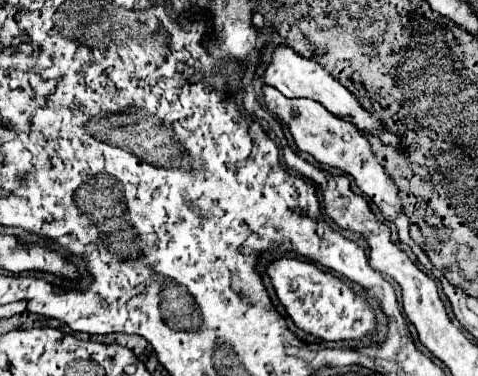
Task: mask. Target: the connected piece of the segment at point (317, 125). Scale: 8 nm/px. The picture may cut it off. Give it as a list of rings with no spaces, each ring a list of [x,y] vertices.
[[[264,87],[264,103],[266,103],[266,107],[268,107],[270,113],[274,113],[284,125],[288,125],[288,129],[290,129],[290,133],[292,133],[292,137],[294,137],[294,141],[296,141],[296,145],[298,145],[300,151],[310,153],[310,155],[312,155],[318,163],[322,163],[322,165],[336,167],[336,169],[340,169],[342,173],[350,173],[350,175],[354,177],[354,181],[356,181],[356,185],[360,187],[360,191],[366,193],[366,195],[376,203],[376,207],[380,209],[380,213],[384,215],[386,221],[392,221],[392,223],[398,227],[400,241],[406,243],[406,245],[416,253],[418,261],[420,261],[426,269],[430,269],[436,279],[442,281],[442,287],[444,287],[446,297],[450,299],[452,305],[456,305],[456,303],[454,303],[454,295],[456,295],[454,291],[458,291],[458,287],[454,287],[452,283],[448,283],[448,281],[444,279],[442,271],[436,269],[436,267],[430,263],[430,259],[426,257],[426,253],[410,239],[410,233],[408,233],[410,219],[406,217],[404,207],[402,207],[402,201],[398,199],[398,187],[396,187],[394,179],[384,171],[384,167],[376,161],[376,157],[374,157],[374,153],[372,153],[372,149],[370,149],[368,139],[366,139],[362,133],[358,133],[350,121],[338,119],[336,115],[332,115],[330,111],[326,111],[326,109],[324,109],[320,103],[316,103],[316,101],[310,101],[310,99],[288,99],[288,97],[284,97],[278,89],[274,89],[274,87]]]

